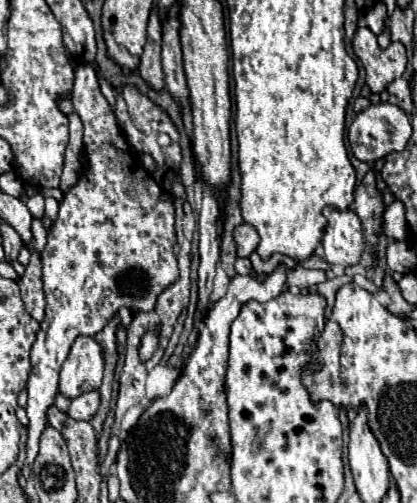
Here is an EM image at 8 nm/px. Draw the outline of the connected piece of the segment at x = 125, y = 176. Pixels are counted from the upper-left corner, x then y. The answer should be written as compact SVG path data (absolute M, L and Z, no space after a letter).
M91 63L75 65L75 85L71 91L71 103L85 127L85 135L83 135L85 165L79 169L77 183L63 193L57 219L47 229L47 245L41 253L47 309L45 309L45 319L41 321L41 329L37 333L37 341L31 349L31 371L27 383L29 401L25 407L29 417L29 427L27 427L29 439L27 439L25 469L21 471L19 477L21 487L25 487L25 481L31 473L29 463L33 463L33 459L37 457L39 437L47 425L45 409L49 409L49 405L53 405L55 401L61 365L73 341L79 337L79 333L97 335L121 307L127 307L133 315L153 311L159 293L163 293L179 279L179 269L177 269L179 243L175 235L175 207L171 201L163 199L163 189L145 171L139 153L129 145L123 129L117 123L117 117L113 115L111 105L99 91L97 75Z

